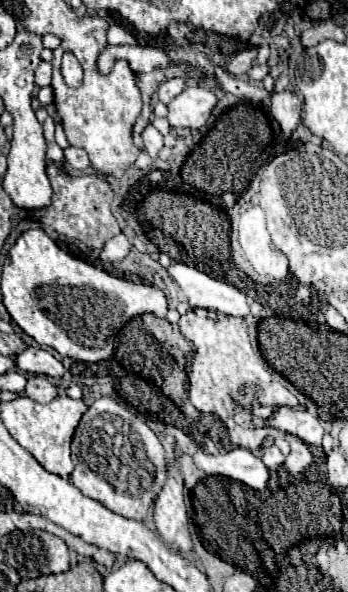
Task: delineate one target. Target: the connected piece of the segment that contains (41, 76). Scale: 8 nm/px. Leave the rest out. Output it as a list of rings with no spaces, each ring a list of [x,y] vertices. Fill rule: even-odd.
[[[41,62],[35,70],[35,84],[39,88],[43,86],[49,86],[51,84],[51,64],[49,62]]]

